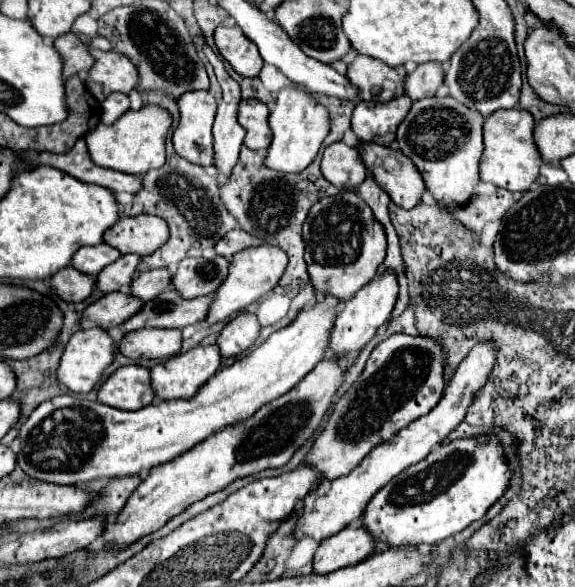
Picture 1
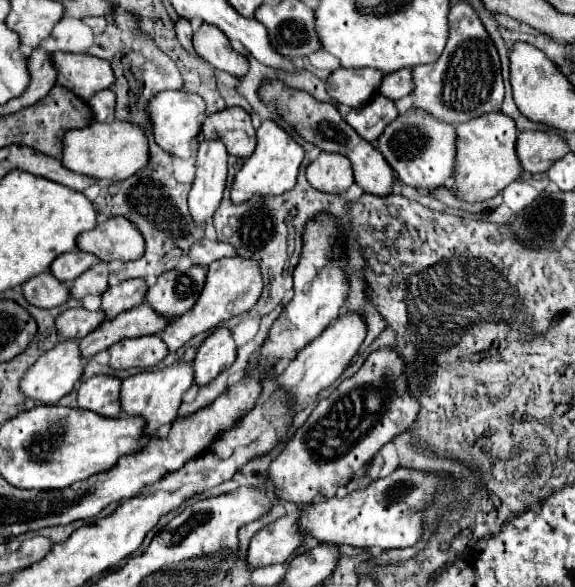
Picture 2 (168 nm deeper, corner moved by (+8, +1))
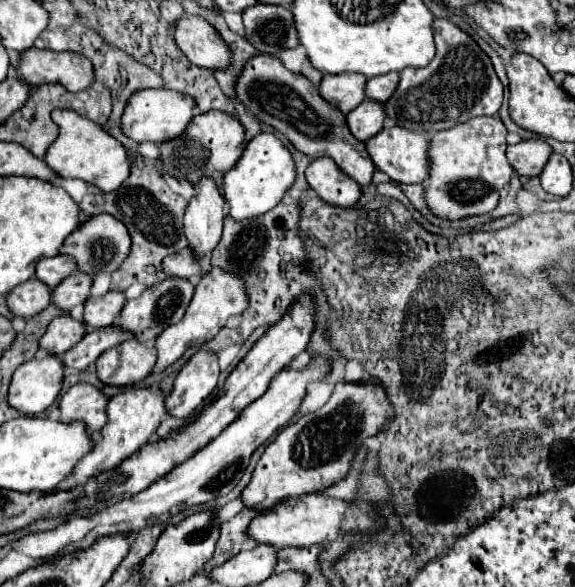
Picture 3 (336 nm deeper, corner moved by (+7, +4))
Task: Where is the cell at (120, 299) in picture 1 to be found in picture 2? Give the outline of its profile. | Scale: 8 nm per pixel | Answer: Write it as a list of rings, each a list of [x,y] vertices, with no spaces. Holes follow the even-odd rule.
[[[74,307],[56,317],[56,333],[62,341],[66,339],[82,339],[90,331],[94,331],[104,319],[100,311],[86,311],[84,307]]]

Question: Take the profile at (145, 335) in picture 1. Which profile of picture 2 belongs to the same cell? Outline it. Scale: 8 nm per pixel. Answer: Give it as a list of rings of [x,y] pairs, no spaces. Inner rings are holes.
[[[148,335],[148,337],[118,341],[108,349],[108,353],[110,353],[108,365],[114,371],[124,371],[134,367],[148,371],[168,355],[168,349],[160,339],[160,335]]]

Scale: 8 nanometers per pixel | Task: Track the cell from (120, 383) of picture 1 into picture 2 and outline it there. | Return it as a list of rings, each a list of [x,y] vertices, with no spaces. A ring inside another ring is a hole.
[[[92,377],[84,381],[76,395],[76,407],[94,411],[102,417],[118,417],[120,415],[120,385],[122,381],[116,377]]]

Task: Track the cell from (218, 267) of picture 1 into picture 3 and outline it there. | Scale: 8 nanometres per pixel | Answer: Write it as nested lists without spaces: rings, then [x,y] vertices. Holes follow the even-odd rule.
[[[165,278],[157,286],[147,288],[139,298],[129,300],[123,306],[115,324],[125,328],[125,330],[131,330],[139,342],[153,344],[153,340],[157,338],[157,334],[161,334],[161,330],[165,330],[171,324],[177,324],[183,318],[189,302],[191,302],[193,290],[195,290],[195,286],[187,278]]]

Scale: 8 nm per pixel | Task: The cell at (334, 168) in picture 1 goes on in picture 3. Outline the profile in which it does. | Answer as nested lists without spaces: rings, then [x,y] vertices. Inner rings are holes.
[[[331,158],[313,160],[307,166],[307,182],[319,198],[333,206],[355,206],[361,196],[361,186],[347,174],[341,174]]]

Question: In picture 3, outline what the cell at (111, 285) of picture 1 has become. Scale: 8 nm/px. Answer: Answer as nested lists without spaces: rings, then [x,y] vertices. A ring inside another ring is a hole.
[[[73,272],[53,290],[51,302],[55,302],[55,306],[59,306],[61,310],[69,312],[73,306],[83,304],[89,298],[91,284],[93,284],[93,276],[85,272]]]

